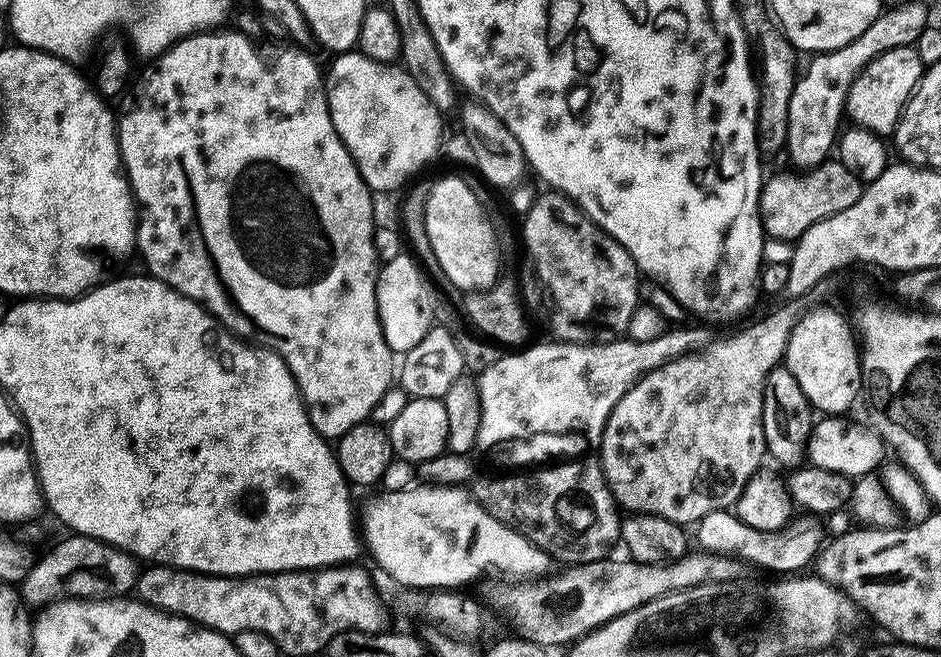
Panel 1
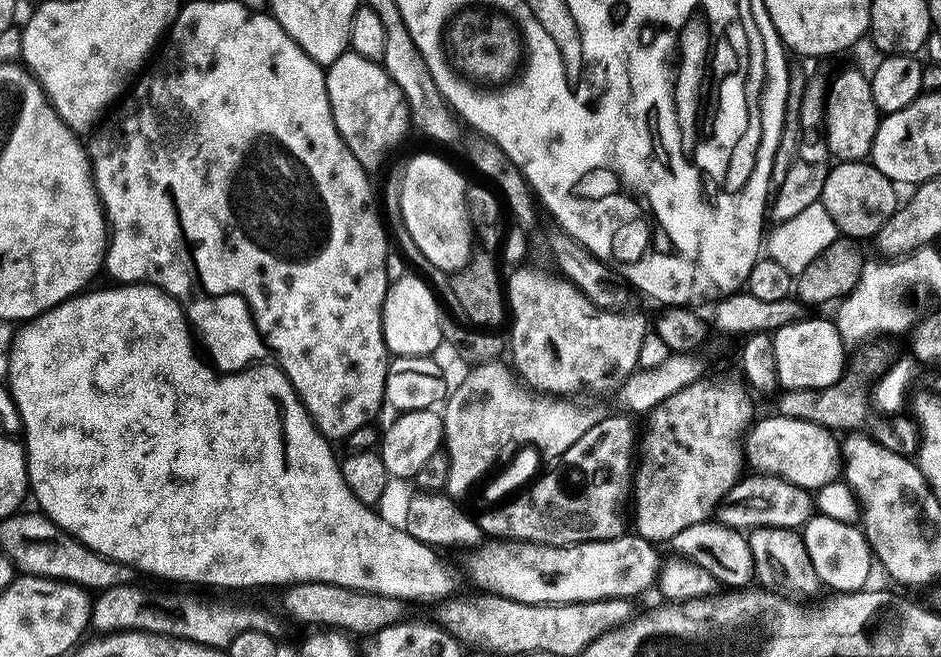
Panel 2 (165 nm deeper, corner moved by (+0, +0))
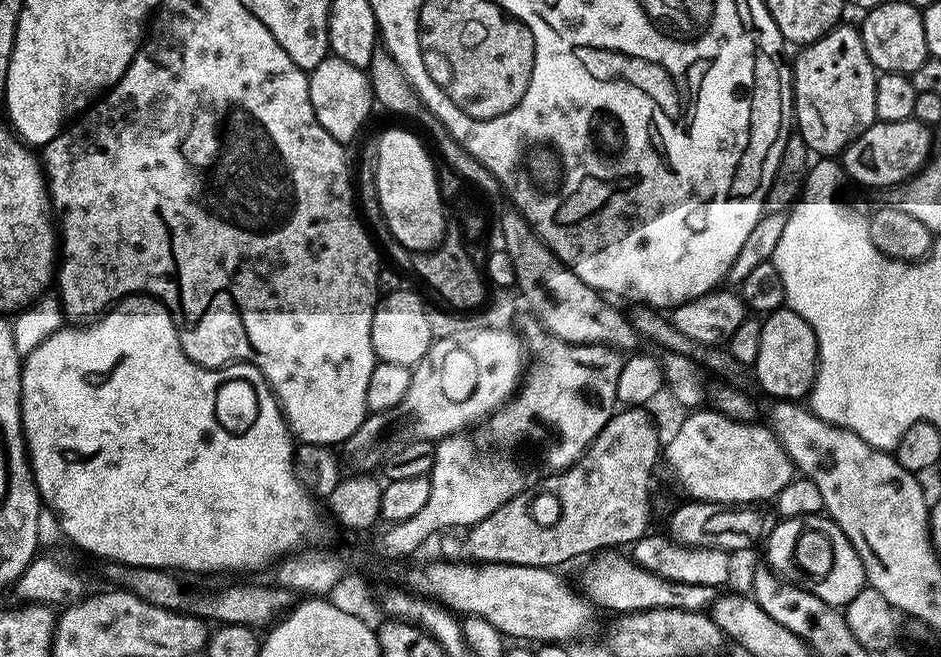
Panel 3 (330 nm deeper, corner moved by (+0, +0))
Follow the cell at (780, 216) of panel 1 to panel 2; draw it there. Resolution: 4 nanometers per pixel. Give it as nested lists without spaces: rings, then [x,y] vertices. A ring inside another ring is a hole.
[[[841,160],[829,167],[819,202],[824,205],[830,218],[835,222],[837,233],[851,238],[872,238],[898,209],[896,192],[897,185],[872,163],[862,160]]]

